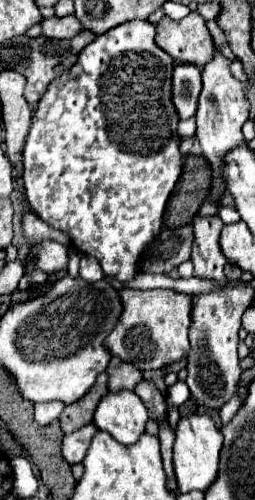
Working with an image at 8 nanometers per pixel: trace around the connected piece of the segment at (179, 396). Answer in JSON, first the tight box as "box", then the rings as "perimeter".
{"box":[167,381,189,407],"perimeter":[[[177,381],[171,389],[167,389],[167,395],[169,395],[167,403],[179,407],[181,403],[185,403],[189,399],[189,389],[187,389],[187,385],[183,381]]]}

